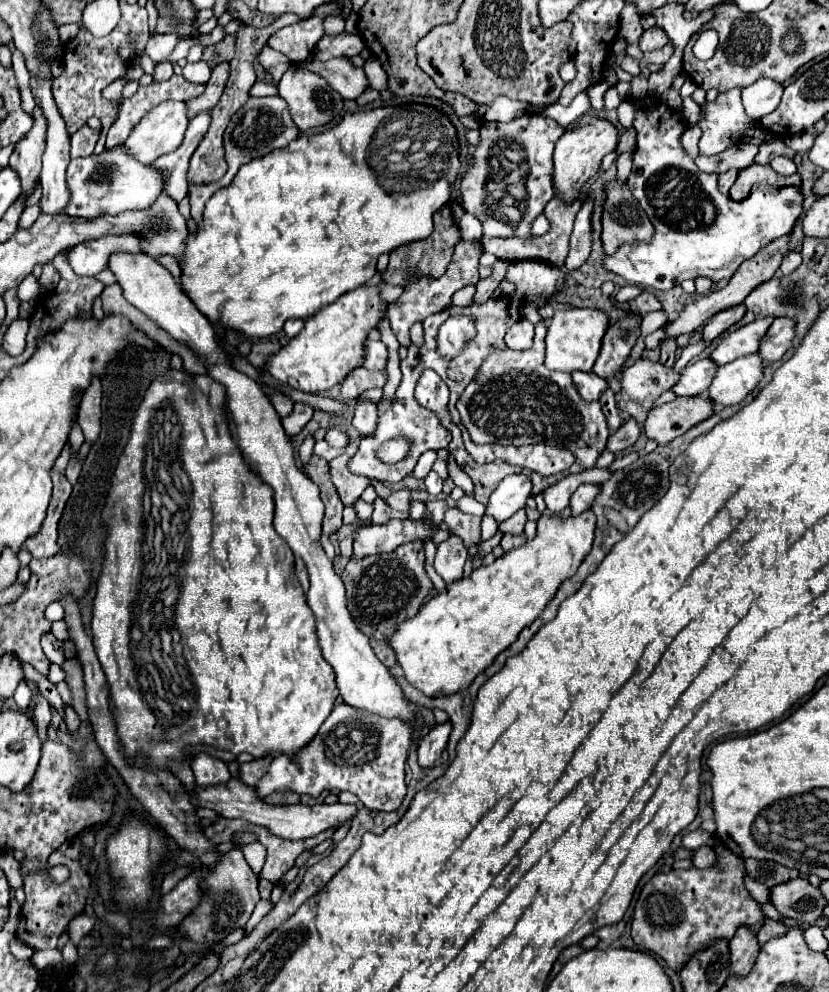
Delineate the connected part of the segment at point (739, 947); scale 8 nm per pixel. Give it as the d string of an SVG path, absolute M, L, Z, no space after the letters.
M739 928L729 942L729 950L731 950L731 970L733 970L733 974L745 976L753 968L753 964L759 956L757 934L749 932L749 928Z

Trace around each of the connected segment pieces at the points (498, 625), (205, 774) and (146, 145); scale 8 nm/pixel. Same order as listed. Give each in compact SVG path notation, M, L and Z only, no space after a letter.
M591 510L569 518L541 516L533 540L505 552L489 566L475 568L469 580L461 578L443 594L435 594L391 636L407 682L431 698L463 692L539 616L561 582L577 572L593 540L595 514Z
M197 754L191 762L191 770L195 774L197 786L201 786L201 788L227 784L231 780L227 764L219 758L213 758L211 754Z
M167 100L153 108L131 132L125 146L143 164L153 164L159 156L177 150L189 126L187 104Z

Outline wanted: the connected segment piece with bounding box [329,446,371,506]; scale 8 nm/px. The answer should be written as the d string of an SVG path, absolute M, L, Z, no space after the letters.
M349 446L343 456L329 462L333 484L335 484L335 488L337 488L345 506L359 500L359 496L363 494L363 490L371 482L367 476L355 476L353 472L349 472L349 460L353 458L353 454L355 454L355 446Z

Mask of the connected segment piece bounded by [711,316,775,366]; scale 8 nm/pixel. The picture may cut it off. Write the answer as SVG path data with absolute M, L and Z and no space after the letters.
M765 316L765 318L757 318L747 326L741 326L739 330L731 332L727 338L723 338L723 342L711 352L711 358L723 366L739 356L747 356L757 352L757 348L761 346L761 336L765 336L765 332L769 330L769 324L773 324L773 316Z

